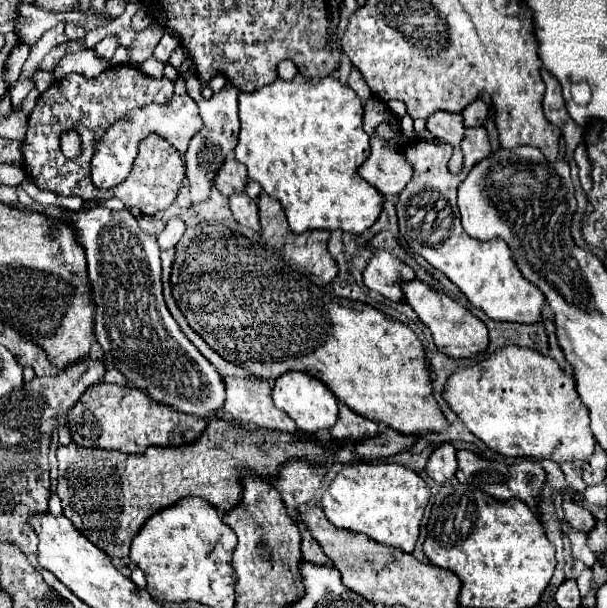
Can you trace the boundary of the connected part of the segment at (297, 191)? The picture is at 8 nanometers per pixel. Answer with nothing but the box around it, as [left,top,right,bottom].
[235,75,383,233]

